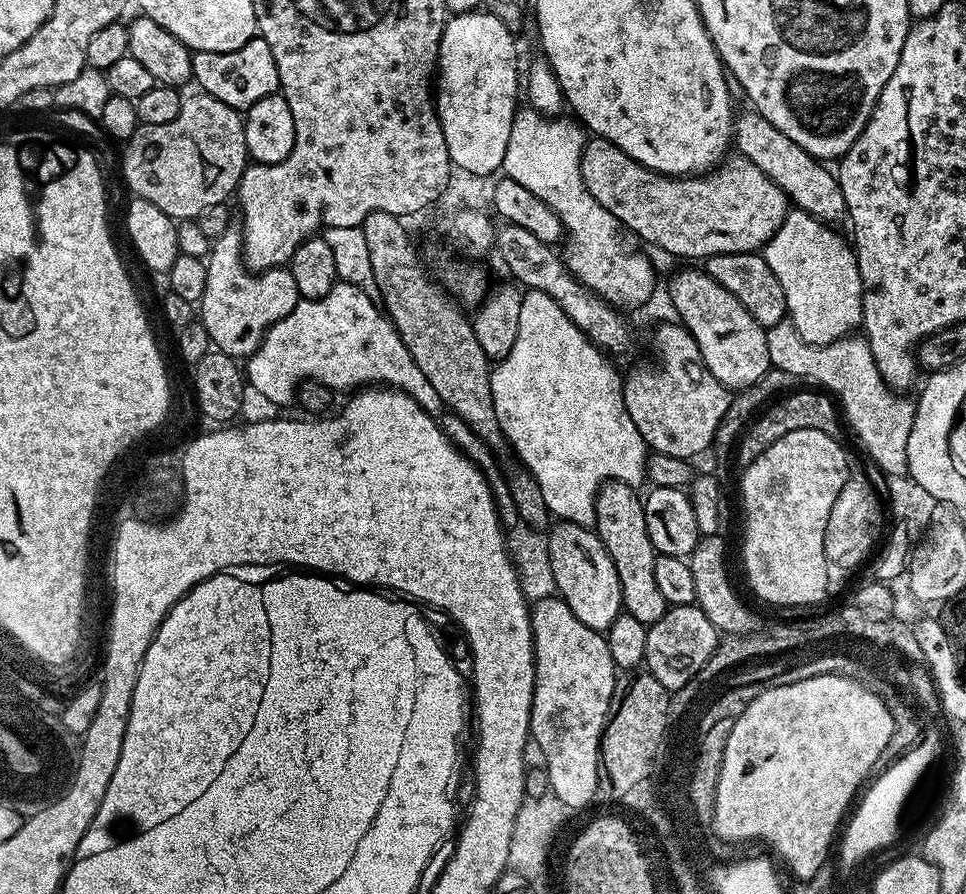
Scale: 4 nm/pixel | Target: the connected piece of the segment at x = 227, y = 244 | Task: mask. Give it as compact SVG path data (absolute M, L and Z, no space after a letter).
M230 226L212 241L206 263L206 290L198 305L199 323L206 326L206 334L215 351L233 358L247 358L258 350L270 326L286 318L286 314L300 304L298 282L294 282L294 274L288 266L253 272L244 263L244 238L236 226Z

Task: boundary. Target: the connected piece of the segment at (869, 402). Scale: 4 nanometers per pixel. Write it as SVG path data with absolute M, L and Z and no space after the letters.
M785 320L782 323L776 323L770 329L767 329L767 349L770 352L770 360L773 367L780 370L786 370L788 374L794 374L797 380L812 380L828 391L837 400L841 409L842 418L847 429L858 437L859 442L866 450L866 455L883 473L895 478L895 476L905 477L908 471L908 455L906 454L906 445L909 436L913 432L914 414L918 411L915 401L902 397L905 395L896 393L889 388L884 379L881 378L881 372L874 362L874 356L870 351L869 342L860 334L849 334L842 339L835 340L832 343L817 345L807 344L797 334L791 321Z

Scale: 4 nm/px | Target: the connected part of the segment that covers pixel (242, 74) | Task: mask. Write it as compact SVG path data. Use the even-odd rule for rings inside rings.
M259 38L248 40L233 52L192 52L192 80L200 83L201 93L237 110L247 110L254 102L273 95L280 86L272 48Z

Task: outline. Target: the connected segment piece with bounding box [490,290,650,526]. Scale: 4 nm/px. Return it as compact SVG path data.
M528 290L523 295L522 312L518 317L518 336L514 341L514 346L511 347L510 354L491 369L490 390L493 394L495 414L498 416L498 426L501 428L505 441L509 445L512 443L513 450L520 455L520 460L524 463L521 465L541 487L542 498L545 499L551 515L557 521L565 520L571 524L592 526L597 523L596 497L601 484L605 480L621 480L633 486L640 486L640 483L643 485L646 480L644 463L648 461L650 452L644 443L642 434L638 434L638 426L634 426L634 418L630 418L630 410L626 410L624 382L621 373L616 373L615 366L608 361L611 359L588 339L588 335L582 330L578 330L578 326L574 326L574 322L570 322L570 318L562 310L562 306L558 306L558 302L554 302L554 298L550 298L550 294L542 294L542 290Z

